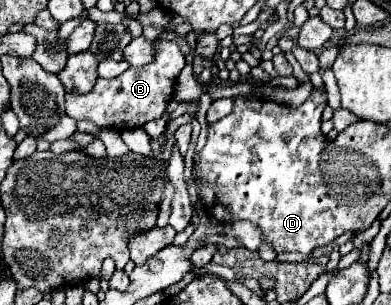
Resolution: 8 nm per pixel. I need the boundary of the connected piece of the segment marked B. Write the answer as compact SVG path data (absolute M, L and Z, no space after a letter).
M157 40L157 56L153 64L129 68L117 78L99 78L91 92L77 94L65 92L65 112L75 120L91 120L99 128L129 130L139 128L149 120L159 118L175 92L175 82L185 66L185 54L175 40Z

